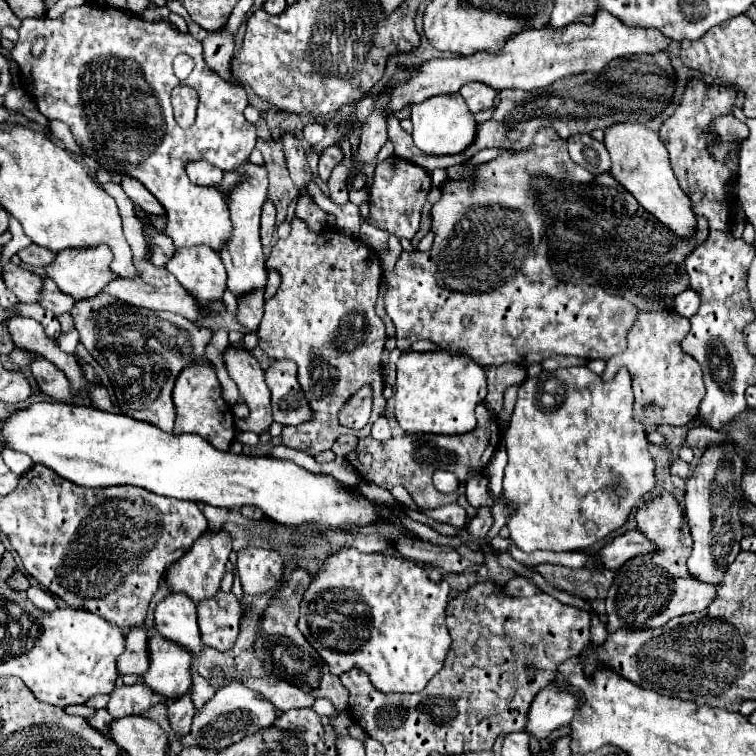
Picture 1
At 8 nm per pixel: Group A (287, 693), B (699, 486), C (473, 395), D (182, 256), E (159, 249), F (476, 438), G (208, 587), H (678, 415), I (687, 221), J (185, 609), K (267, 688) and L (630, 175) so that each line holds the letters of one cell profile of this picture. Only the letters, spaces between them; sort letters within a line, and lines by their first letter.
A K
B
C
D
E
F
G
H
I L
J

